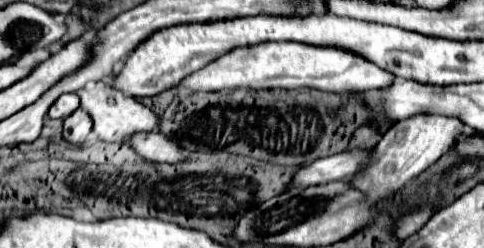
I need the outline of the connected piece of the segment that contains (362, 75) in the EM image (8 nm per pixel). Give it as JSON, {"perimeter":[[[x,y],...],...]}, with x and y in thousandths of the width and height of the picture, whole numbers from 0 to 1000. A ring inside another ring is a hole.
{"perimeter":[[[545,169],[529,185],[496,185],[434,250],[426,274],[384,306],[372,347],[401,371],[446,371],[459,355],[657,355],[678,371],[723,371],[723,363],[769,363],[793,355],[814,331],[814,298],[781,274],[752,234],[698,202],[657,194],[620,169]]]}

